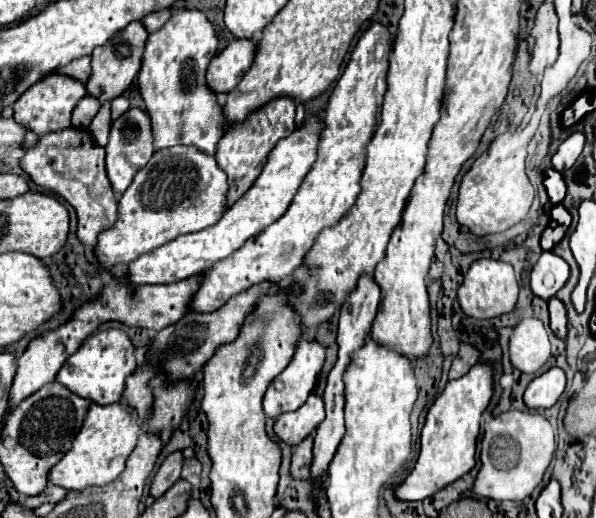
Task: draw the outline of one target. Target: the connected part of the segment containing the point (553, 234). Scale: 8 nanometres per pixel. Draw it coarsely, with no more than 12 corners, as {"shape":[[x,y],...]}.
{"shape":[[551,220],[541,235],[541,249],[551,251],[565,235],[565,227]]}

